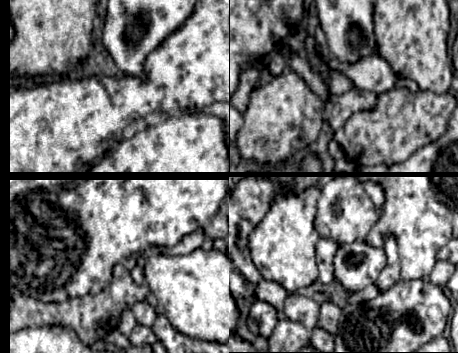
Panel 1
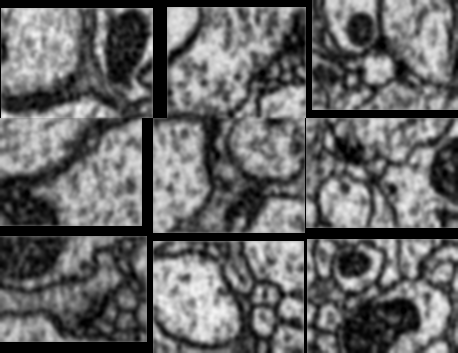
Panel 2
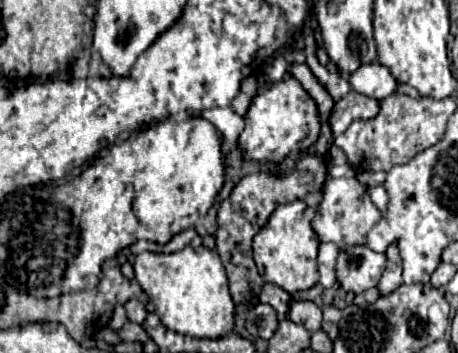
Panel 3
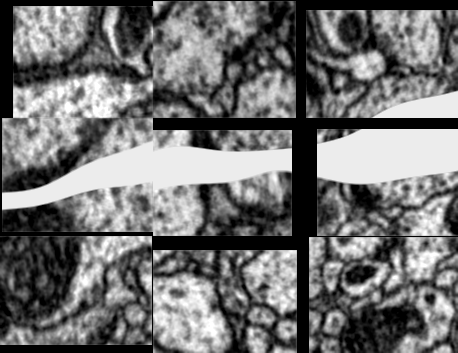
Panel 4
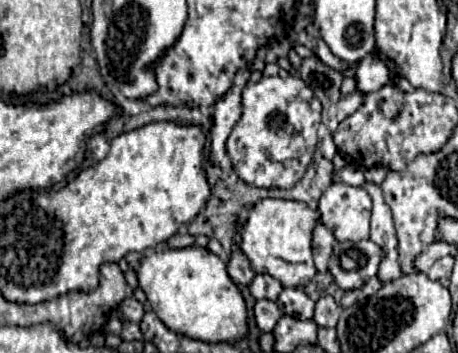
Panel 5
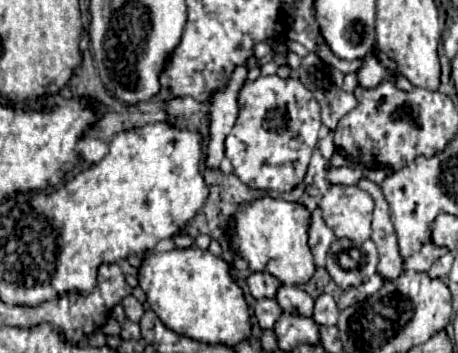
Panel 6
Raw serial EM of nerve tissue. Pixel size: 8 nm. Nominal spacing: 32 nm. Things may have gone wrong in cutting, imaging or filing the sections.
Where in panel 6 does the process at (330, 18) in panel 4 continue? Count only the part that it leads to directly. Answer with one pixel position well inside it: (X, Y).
(345, 8)

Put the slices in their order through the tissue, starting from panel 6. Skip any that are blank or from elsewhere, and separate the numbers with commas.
6, 5, 2, 4, 1, 3

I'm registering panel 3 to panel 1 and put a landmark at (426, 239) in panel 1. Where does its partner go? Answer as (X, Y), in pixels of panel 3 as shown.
(427, 240)

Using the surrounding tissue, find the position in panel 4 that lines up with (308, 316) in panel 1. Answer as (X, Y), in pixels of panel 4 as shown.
(314, 326)

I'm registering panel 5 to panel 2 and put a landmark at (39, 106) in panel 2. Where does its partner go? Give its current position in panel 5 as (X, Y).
(39, 98)

